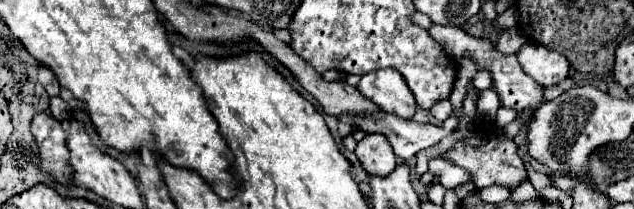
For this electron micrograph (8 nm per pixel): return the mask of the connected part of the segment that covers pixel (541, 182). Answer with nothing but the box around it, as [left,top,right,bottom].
[525,162,553,192]

